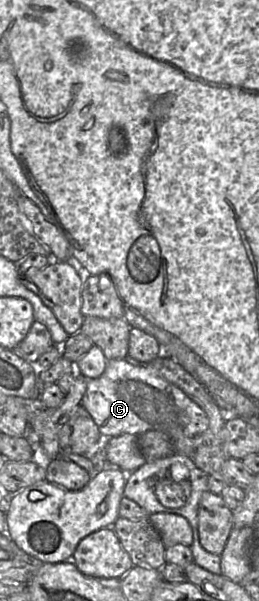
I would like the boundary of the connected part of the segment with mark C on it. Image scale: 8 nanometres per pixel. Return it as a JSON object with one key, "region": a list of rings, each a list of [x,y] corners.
{"region":[[[130,359],[107,360],[104,372],[87,380],[81,405],[89,412],[102,437],[124,433],[140,435],[149,430],[167,434],[170,440],[193,437],[209,426],[205,411],[180,388]]]}

